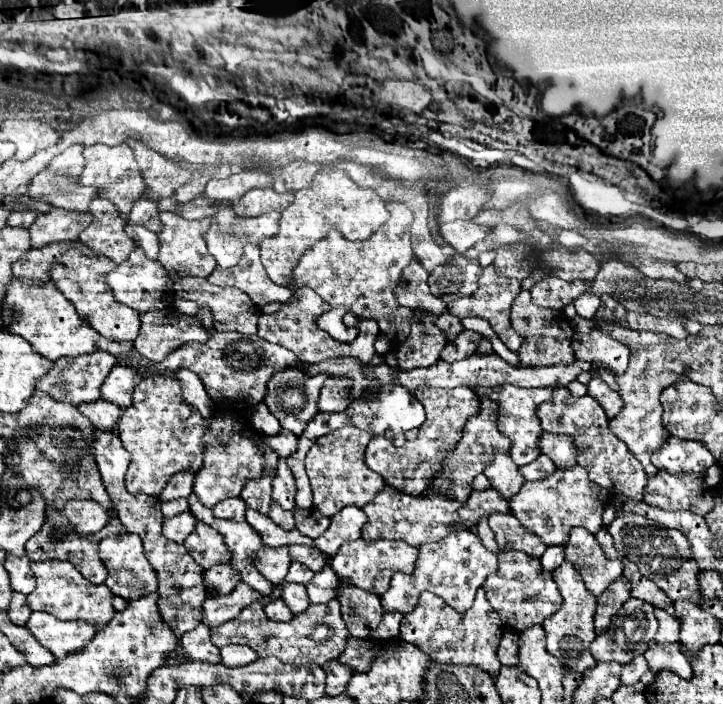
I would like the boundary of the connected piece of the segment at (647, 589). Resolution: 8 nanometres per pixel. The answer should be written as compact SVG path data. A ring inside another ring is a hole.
M624 561L624 565L626 565L624 577L628 577L628 581L632 581L632 593L630 595L636 597L636 599L648 601L650 605L654 605L658 609L664 609L666 613L670 613L672 617L678 619L678 615L674 611L674 601L666 593L660 593L660 587L656 587L652 581L648 581L644 575L640 575L636 563Z

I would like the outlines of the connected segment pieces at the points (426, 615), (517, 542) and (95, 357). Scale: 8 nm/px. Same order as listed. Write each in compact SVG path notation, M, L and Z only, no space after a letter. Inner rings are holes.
M478 589L474 607L468 609L468 613L456 613L454 609L448 609L448 605L440 601L440 597L424 591L416 609L404 615L400 627L400 637L412 645L418 645L424 653L430 655L432 661L448 665L476 665L484 669L490 677L496 677L500 671L498 645L502 633L504 625L492 605L488 605L484 589Z
M510 511L508 513L492 513L490 515L490 529L496 535L500 549L518 549L532 557L542 557L546 545L540 537L528 531Z
M96 351L96 353L90 353L90 355L82 355L82 357L62 357L54 363L52 371L48 371L38 381L36 389L44 389L46 393L50 393L52 399L64 401L64 403L70 403L70 405L98 401L100 399L100 387L102 387L104 379L108 377L108 373L114 365L116 365L116 357L106 353L106 351Z

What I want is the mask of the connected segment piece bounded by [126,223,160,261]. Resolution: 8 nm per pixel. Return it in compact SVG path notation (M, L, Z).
M126 225L126 233L138 243L138 247L142 247L148 255L148 259L156 261L158 259L158 235L156 233L150 233L148 229L144 227L138 227L138 225Z

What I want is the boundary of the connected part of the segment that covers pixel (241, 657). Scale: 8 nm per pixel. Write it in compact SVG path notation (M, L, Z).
M248 645L224 647L224 649L220 649L220 653L222 653L222 663L226 667L242 667L242 665L250 665L258 659L258 655L252 653L252 649Z

